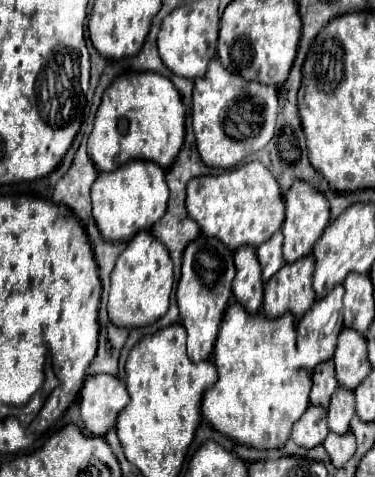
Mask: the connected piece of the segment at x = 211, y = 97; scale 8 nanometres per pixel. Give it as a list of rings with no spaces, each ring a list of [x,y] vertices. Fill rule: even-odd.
[[[215,58],[207,74],[195,80],[193,90],[193,130],[201,160],[211,168],[233,168],[249,154],[261,150],[275,134],[277,88],[259,82],[247,82],[231,74]]]

